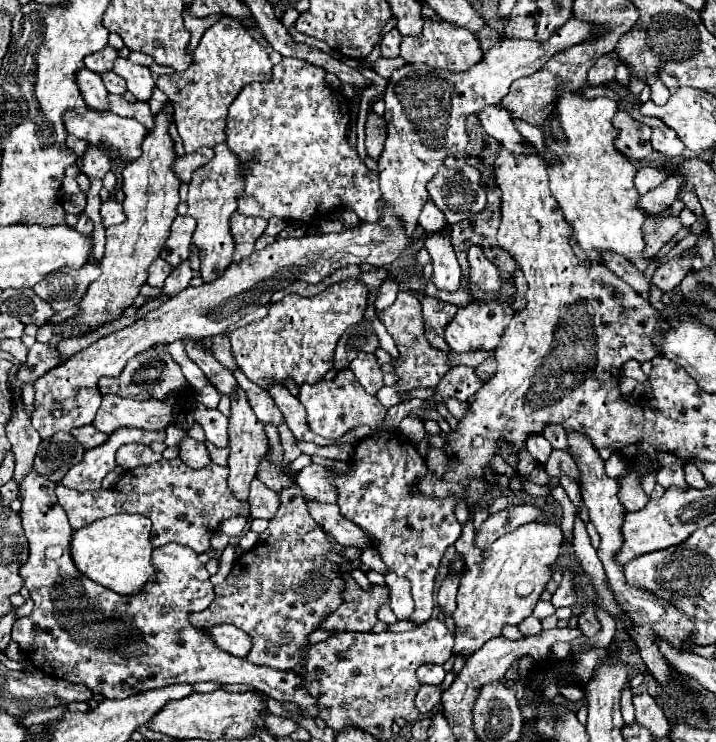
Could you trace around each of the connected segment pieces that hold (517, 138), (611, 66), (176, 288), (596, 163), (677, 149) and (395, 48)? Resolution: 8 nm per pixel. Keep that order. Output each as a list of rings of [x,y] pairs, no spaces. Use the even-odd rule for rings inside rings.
[[[487,107],[479,115],[481,127],[495,137],[499,143],[503,143],[513,153],[535,153],[535,147],[525,147],[521,141],[521,133],[513,127],[513,121],[509,113],[501,107]]]
[[[613,55],[599,57],[597,63],[589,69],[589,85],[601,85],[615,79],[615,61],[617,59]]]
[[[185,259],[185,263],[181,263],[181,267],[177,267],[177,271],[171,271],[171,275],[167,277],[165,287],[163,287],[163,293],[165,295],[177,295],[179,291],[183,291],[189,285],[191,277],[193,277],[191,261]]]
[[[563,91],[561,99],[557,99],[555,111],[567,137],[567,145],[561,147],[553,143],[549,135],[545,135],[545,143],[549,145],[549,153],[545,159],[549,163],[551,193],[563,209],[565,219],[573,227],[573,235],[569,237],[569,241],[575,255],[583,263],[603,263],[603,255],[607,251],[613,251],[617,255],[623,255],[643,273],[649,265],[649,259],[643,255],[643,221],[647,213],[639,207],[641,195],[633,183],[637,167],[629,159],[625,159],[625,155],[621,155],[621,151],[617,151],[613,145],[617,135],[617,129],[613,127],[617,103],[607,97],[587,101],[581,97],[581,93]],[[555,157],[559,157],[563,163],[551,165]]]
[[[647,117],[643,121],[653,129],[651,145],[655,151],[659,151],[661,155],[667,155],[667,157],[681,157],[683,155],[685,145],[681,143],[681,139],[677,137],[677,133],[671,127],[667,127],[665,123],[661,123],[661,119],[655,119],[655,117]]]
[[[391,29],[381,41],[381,55],[383,57],[397,57],[399,55],[399,43],[401,43],[401,33],[397,29]]]

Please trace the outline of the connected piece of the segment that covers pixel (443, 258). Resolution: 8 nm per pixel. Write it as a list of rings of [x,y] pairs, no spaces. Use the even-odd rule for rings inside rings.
[[[445,225],[445,231],[435,231],[433,235],[427,235],[425,249],[431,255],[433,263],[433,283],[437,289],[457,291],[459,279],[461,279],[461,267],[457,263],[453,245],[451,245],[451,225]]]

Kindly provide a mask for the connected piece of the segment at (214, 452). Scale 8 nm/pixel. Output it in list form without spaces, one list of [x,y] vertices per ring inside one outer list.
[[[205,441],[205,445],[207,445],[209,455],[211,455],[211,461],[213,461],[215,465],[227,465],[227,455],[229,455],[227,449],[217,449],[217,447],[213,447],[213,445],[207,443],[207,441]]]

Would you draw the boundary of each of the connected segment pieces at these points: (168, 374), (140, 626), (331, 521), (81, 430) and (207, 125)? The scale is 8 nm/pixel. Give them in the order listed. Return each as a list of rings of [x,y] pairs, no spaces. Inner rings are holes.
[[[159,345],[155,351],[147,349],[145,353],[141,355],[135,355],[127,367],[123,369],[123,373],[115,379],[111,377],[103,377],[99,379],[99,391],[105,395],[105,393],[113,393],[113,395],[121,395],[121,397],[129,397],[129,399],[161,399],[165,397],[167,393],[175,391],[175,389],[181,389],[185,387],[187,381],[179,369],[179,365],[163,351],[163,345]]]
[[[35,469],[25,477],[21,485],[23,493],[23,507],[21,507],[21,523],[25,529],[25,537],[29,541],[29,559],[21,567],[21,579],[25,587],[31,593],[31,599],[35,601],[35,607],[31,615],[21,617],[13,623],[13,641],[19,643],[19,647],[25,651],[27,661],[47,675],[65,679],[69,683],[79,683],[89,687],[93,693],[99,693],[107,699],[125,699],[129,695],[137,695],[137,691],[151,691],[173,683],[197,683],[197,681],[215,681],[215,683],[247,683],[257,687],[261,693],[277,699],[277,701],[291,701],[297,703],[305,717],[317,717],[315,699],[309,697],[309,693],[303,687],[303,681],[293,671],[277,671],[271,667],[259,667],[249,663],[247,659],[237,659],[217,647],[213,643],[211,635],[205,629],[193,627],[189,623],[191,613],[205,611],[215,593],[213,585],[209,581],[209,573],[205,565],[197,559],[197,553],[189,547],[183,547],[179,543],[167,543],[153,551],[153,567],[157,567],[157,579],[145,587],[145,591],[139,591],[137,595],[119,595],[115,591],[109,591],[101,587],[99,583],[93,583],[85,575],[81,575],[69,555],[69,539],[73,529],[69,529],[69,521],[65,511],[59,507],[57,497],[53,493],[55,483],[41,477]],[[87,617],[107,617],[105,621],[115,623],[115,639],[113,641],[133,641],[125,643],[125,647],[131,647],[131,651],[115,649],[115,645],[99,643],[91,639],[91,629],[95,629],[95,623],[89,623]]]
[[[309,503],[309,513],[335,543],[343,547],[359,547],[359,549],[371,547],[373,549],[373,539],[369,539],[365,531],[361,531],[355,523],[345,519],[339,513],[337,503],[331,503],[331,505]]]
[[[89,425],[89,427],[77,427],[77,431],[73,431],[71,435],[73,435],[85,449],[97,447],[97,445],[101,445],[101,443],[107,439],[107,435],[101,433],[101,431],[97,431],[93,425]]]
[[[223,17],[211,25],[193,51],[193,63],[189,69],[185,73],[161,75],[155,81],[155,85],[173,101],[175,123],[185,153],[193,153],[199,147],[215,147],[225,143],[225,119],[229,105],[247,83],[269,81],[271,67],[273,63],[269,61],[267,51],[237,19]]]

